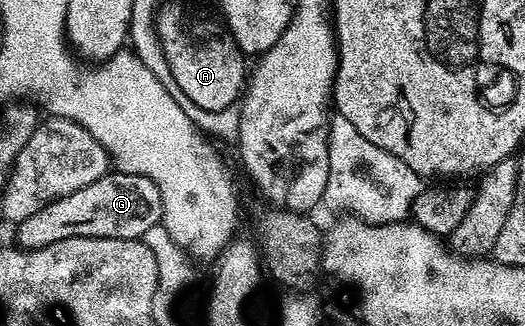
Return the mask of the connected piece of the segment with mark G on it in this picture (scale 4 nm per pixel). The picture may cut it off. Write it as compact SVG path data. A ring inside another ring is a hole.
M111 172L93 184L76 188L76 192L68 192L68 196L60 196L60 200L44 204L40 212L32 212L32 216L17 223L17 245L24 250L35 250L73 238L142 238L148 228L161 221L160 188L156 188L151 178Z

